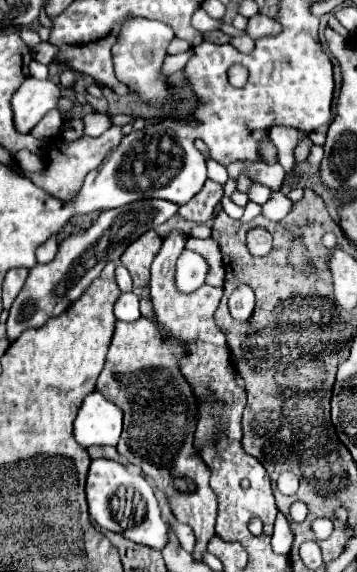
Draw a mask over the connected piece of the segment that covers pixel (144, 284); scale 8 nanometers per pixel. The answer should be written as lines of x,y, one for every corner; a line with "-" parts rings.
146,231
142,237
138,237
122,255
122,265
130,271
134,279
134,293
140,299
140,311
142,315
150,317
152,307
150,307
150,263
160,251
162,239
154,231

